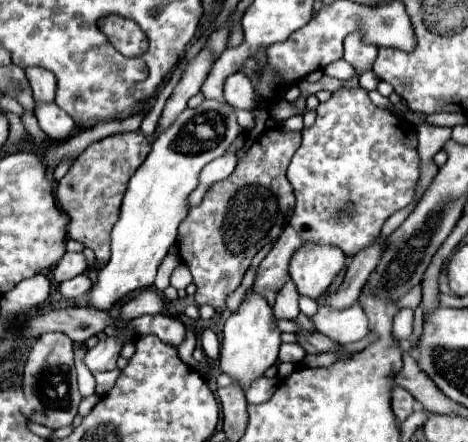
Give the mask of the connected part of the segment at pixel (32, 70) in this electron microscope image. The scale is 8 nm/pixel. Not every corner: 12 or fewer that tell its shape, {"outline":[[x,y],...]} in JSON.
{"outline":[[42,67],[24,69],[34,99],[54,101],[56,77]]}

